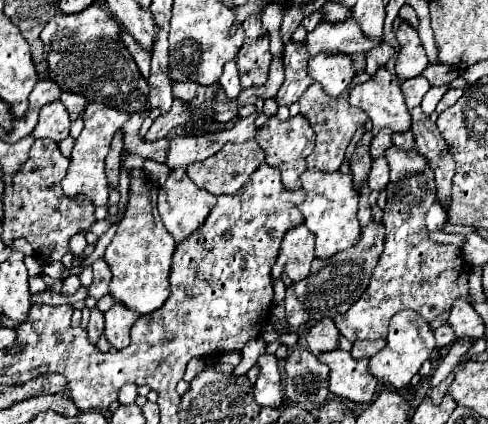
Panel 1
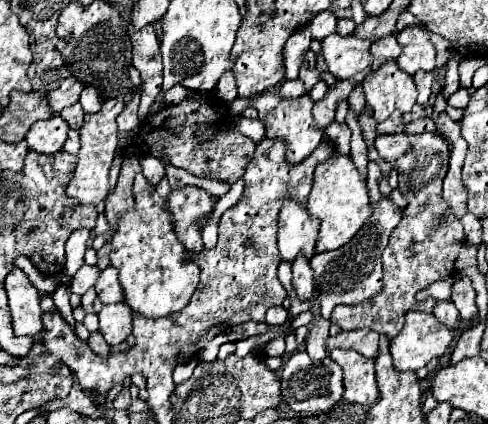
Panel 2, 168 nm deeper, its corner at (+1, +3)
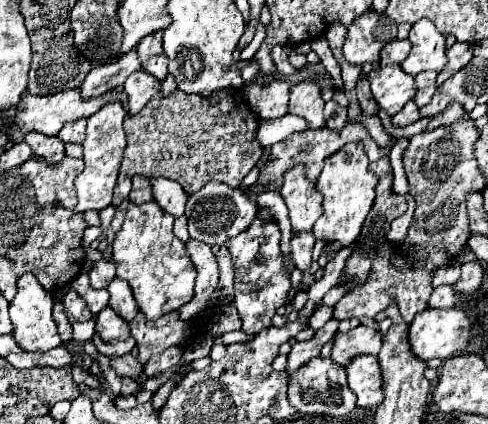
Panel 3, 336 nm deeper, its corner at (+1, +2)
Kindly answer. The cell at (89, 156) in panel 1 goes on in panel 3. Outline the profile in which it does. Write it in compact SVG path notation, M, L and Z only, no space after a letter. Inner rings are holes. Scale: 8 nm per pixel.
M108 103L100 111L96 111L92 117L88 117L86 139L82 143L86 169L74 181L76 183L76 193L78 193L78 205L74 207L76 213L84 213L88 209L102 211L112 201L112 189L116 185L118 169L120 169L122 155L124 155L124 149L126 149L126 135L124 135L124 129L122 129L124 115L126 115L126 111L124 111L122 103Z

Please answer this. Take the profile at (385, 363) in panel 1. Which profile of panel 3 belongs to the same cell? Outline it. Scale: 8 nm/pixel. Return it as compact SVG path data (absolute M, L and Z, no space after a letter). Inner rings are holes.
M450 307L450 309L424 309L422 313L418 313L410 325L410 345L416 357L430 361L434 357L440 359L448 359L456 353L466 351L468 347L468 339L470 339L470 321L468 315L458 309L458 307Z

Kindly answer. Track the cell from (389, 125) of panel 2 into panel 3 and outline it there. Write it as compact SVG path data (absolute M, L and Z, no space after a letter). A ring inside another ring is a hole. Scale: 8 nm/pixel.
M408 101L408 103L404 105L404 109L392 117L392 123L394 123L394 125L398 125L398 127L406 127L406 125L410 125L410 123L418 121L418 119L420 119L418 105L416 105L414 101Z

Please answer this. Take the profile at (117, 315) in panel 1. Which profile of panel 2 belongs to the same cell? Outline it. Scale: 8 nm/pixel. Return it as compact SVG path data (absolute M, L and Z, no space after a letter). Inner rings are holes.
M126 302L104 304L98 316L100 332L110 346L122 344L132 334L132 310Z

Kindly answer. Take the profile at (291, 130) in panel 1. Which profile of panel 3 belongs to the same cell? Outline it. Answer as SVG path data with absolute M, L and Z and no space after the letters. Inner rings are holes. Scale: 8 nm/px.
M316 79L302 81L290 89L290 113L300 115L310 123L310 129L322 129L326 125L324 121L324 99L322 99L322 87Z

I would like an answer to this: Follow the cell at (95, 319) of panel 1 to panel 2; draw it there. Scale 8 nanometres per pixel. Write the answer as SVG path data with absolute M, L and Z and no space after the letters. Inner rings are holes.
M92 332L92 334L90 334L90 338L88 338L86 342L88 342L88 346L90 346L96 354L104 354L104 356L108 356L108 354L110 354L110 346L106 344L106 340L102 338L102 334L100 334L100 332Z

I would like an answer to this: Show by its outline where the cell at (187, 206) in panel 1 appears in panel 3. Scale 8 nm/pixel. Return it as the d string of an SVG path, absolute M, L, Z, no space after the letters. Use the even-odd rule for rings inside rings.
M188 241L186 243L190 259L194 261L194 267L198 271L196 277L196 295L192 299L192 303L186 303L184 307L178 309L180 319L190 321L192 317L196 317L212 299L212 293L218 285L218 263L216 257L212 253L212 247L206 243L198 243L198 241Z

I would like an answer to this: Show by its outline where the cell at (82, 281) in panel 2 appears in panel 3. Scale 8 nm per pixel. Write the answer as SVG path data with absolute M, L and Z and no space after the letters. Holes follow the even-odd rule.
M112 259L98 261L88 275L90 275L90 283L94 289L104 289L116 277L116 265L112 263Z

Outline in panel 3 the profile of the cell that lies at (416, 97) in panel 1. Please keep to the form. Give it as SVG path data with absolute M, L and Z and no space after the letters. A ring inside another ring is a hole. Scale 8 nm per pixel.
M424 71L414 77L416 79L416 99L414 101L418 107L424 107L430 103L436 91L436 77L438 77L436 71Z

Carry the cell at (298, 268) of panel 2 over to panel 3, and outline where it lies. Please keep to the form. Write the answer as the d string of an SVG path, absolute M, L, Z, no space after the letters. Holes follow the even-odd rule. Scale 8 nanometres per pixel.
M302 231L300 235L292 235L292 259L300 271L308 271L312 263L312 249L314 249L314 235L310 231Z

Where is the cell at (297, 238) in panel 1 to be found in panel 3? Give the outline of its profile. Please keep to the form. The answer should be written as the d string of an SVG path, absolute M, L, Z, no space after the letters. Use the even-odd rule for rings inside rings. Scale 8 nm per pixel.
M292 167L284 173L282 197L290 211L292 231L308 231L314 227L316 219L322 215L322 199L316 183L310 181L304 173L304 167Z

